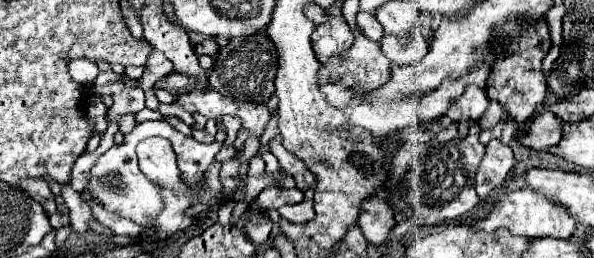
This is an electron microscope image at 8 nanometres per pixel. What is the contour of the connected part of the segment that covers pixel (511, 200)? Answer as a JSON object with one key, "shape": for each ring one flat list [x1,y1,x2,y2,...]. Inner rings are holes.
{"shape":[[521,188,517,192,505,194,491,210,491,214,485,220,479,220,477,226,485,232,493,232,503,226,509,228,513,234,527,238,543,238,543,236,571,238,573,230,577,228,577,222,573,220,573,216,569,216,569,212,565,212,565,208,561,208,561,204,553,204,551,200,545,200,539,192,533,192,531,188]]}

